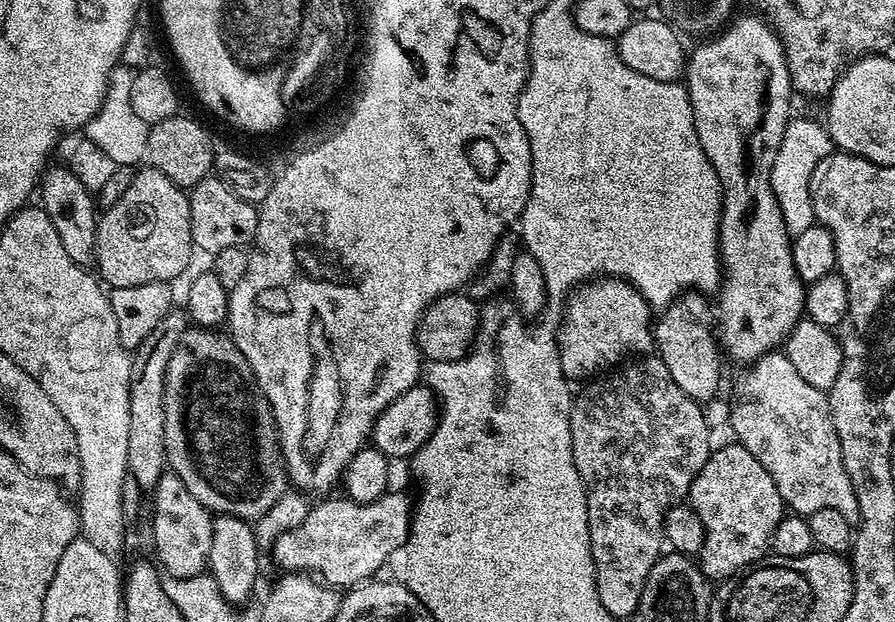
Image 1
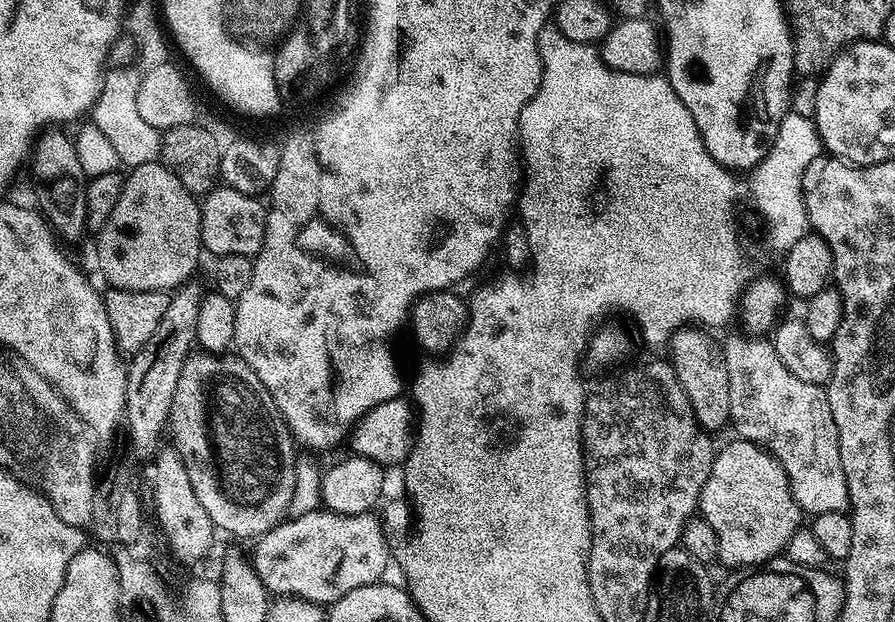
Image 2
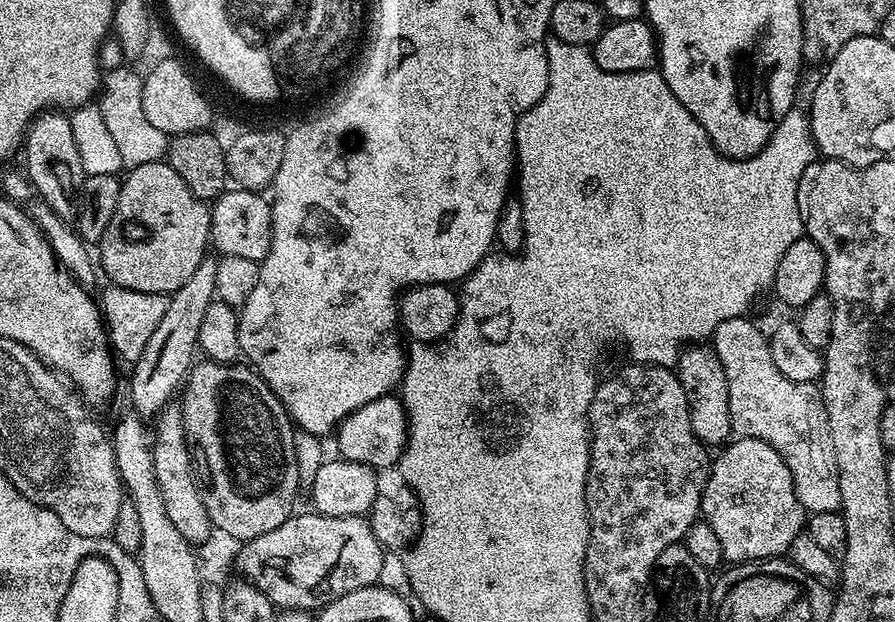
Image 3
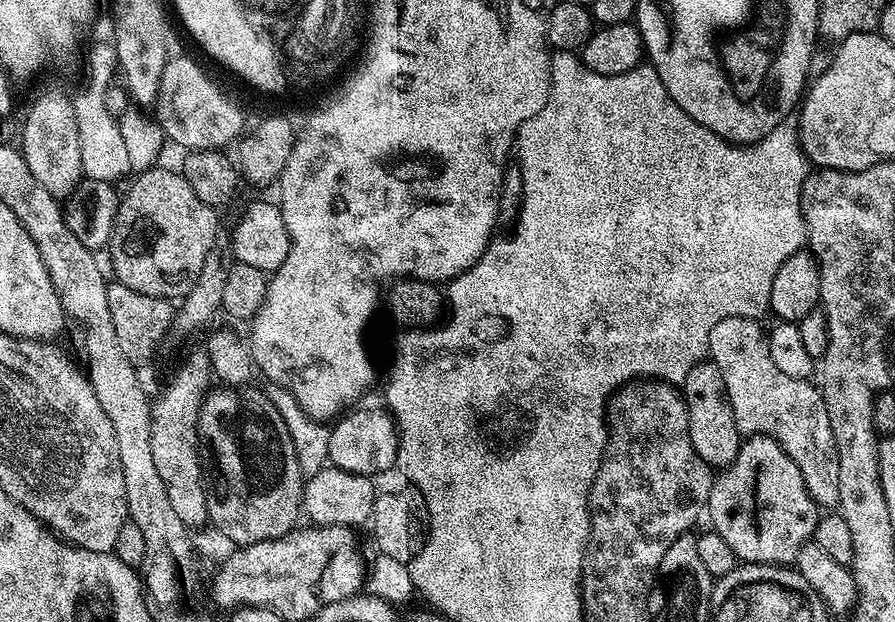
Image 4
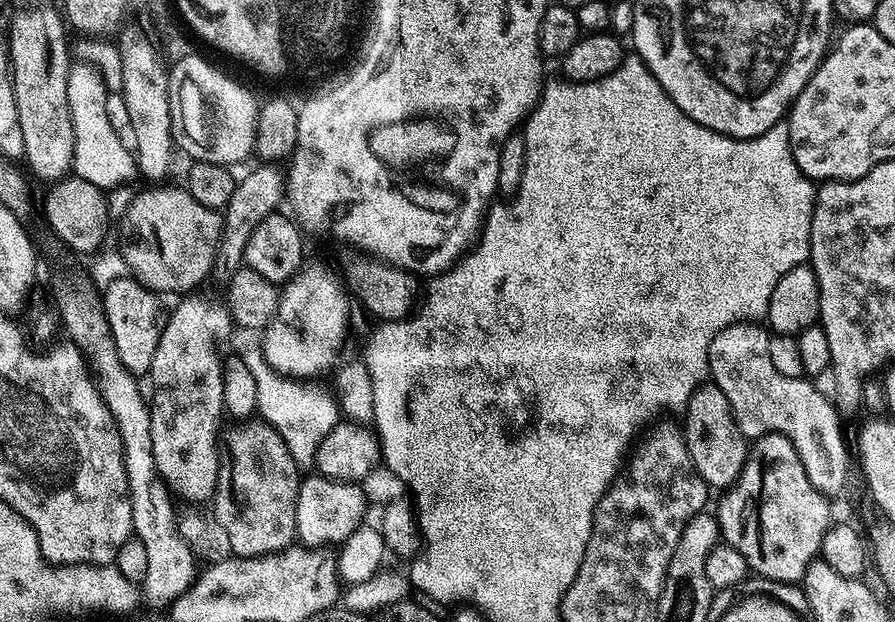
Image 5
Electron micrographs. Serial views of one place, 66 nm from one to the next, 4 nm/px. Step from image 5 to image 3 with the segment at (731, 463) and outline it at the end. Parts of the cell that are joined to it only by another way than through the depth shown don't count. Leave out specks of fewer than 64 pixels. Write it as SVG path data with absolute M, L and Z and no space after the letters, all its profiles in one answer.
M696 342L685 347L674 371L686 390L686 402L690 406L690 426L694 434L705 446L723 446L733 435L730 422L730 390L726 382L726 370L718 358L716 349L704 342Z

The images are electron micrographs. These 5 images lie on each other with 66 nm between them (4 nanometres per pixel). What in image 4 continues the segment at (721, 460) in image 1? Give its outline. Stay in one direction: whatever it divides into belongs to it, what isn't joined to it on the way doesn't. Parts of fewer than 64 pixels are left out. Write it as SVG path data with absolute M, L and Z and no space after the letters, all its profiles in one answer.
M749 436L741 443L734 462L713 479L706 509L707 519L712 519L711 527L722 538L726 538L726 546L734 550L737 561L781 566L791 565L798 550L802 550L802 546L812 540L821 515L816 500L810 498L806 490L802 470L794 466L794 458L782 450L780 443L769 436Z

